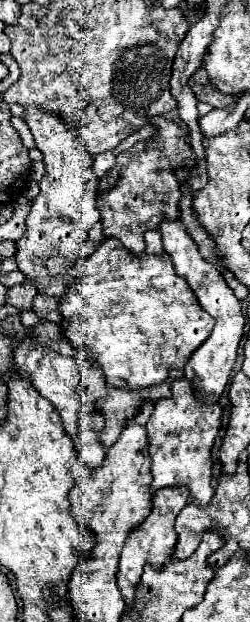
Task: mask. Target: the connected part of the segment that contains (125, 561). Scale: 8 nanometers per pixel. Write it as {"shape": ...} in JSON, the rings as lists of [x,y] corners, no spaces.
{"shape":[[[149,514],[149,518],[145,518],[145,522],[141,522],[141,526],[137,526],[137,530],[133,530],[133,534],[129,534],[129,540],[125,540],[123,554],[119,560],[117,582],[119,582],[119,590],[125,596],[127,606],[131,606],[131,602],[133,602],[135,584],[141,580],[145,562],[151,562],[153,566],[161,566],[163,562],[167,562],[173,556],[175,546],[177,546],[177,532],[173,528],[175,518],[177,518],[177,514]]]}

